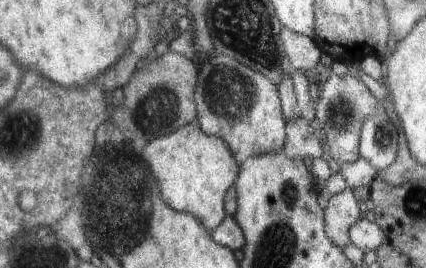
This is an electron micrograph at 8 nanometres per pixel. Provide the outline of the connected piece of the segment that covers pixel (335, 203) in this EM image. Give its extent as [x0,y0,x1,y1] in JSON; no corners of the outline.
[325,187,359,248]

